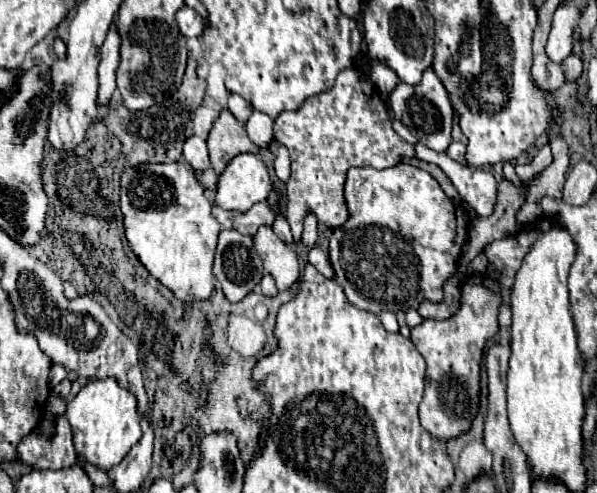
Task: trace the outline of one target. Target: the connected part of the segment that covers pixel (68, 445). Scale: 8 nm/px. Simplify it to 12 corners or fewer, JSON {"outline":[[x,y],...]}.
{"outline":[[57,417],[53,439],[27,435],[19,461],[63,469],[77,459],[69,421]]}

